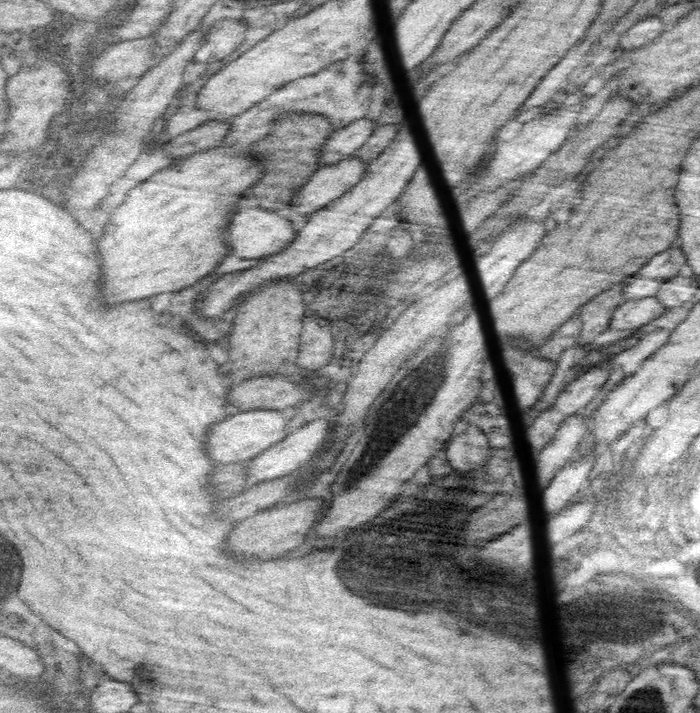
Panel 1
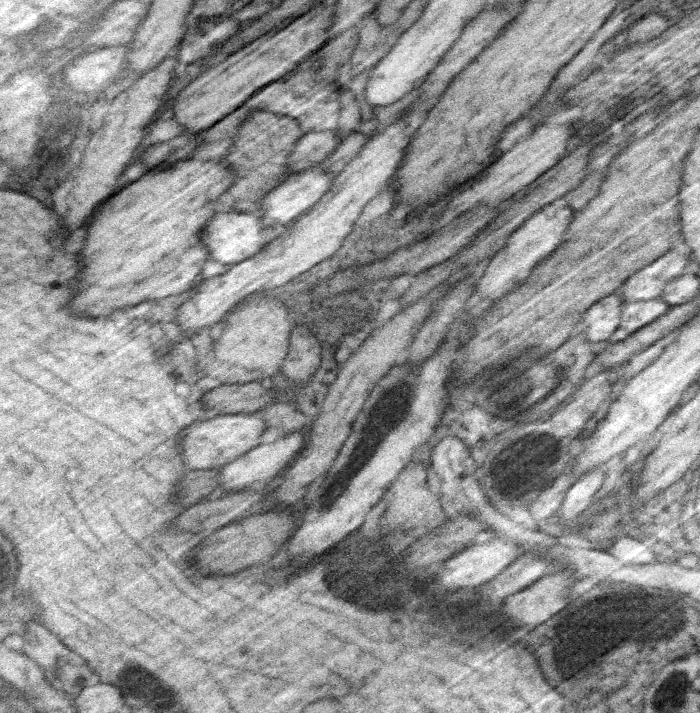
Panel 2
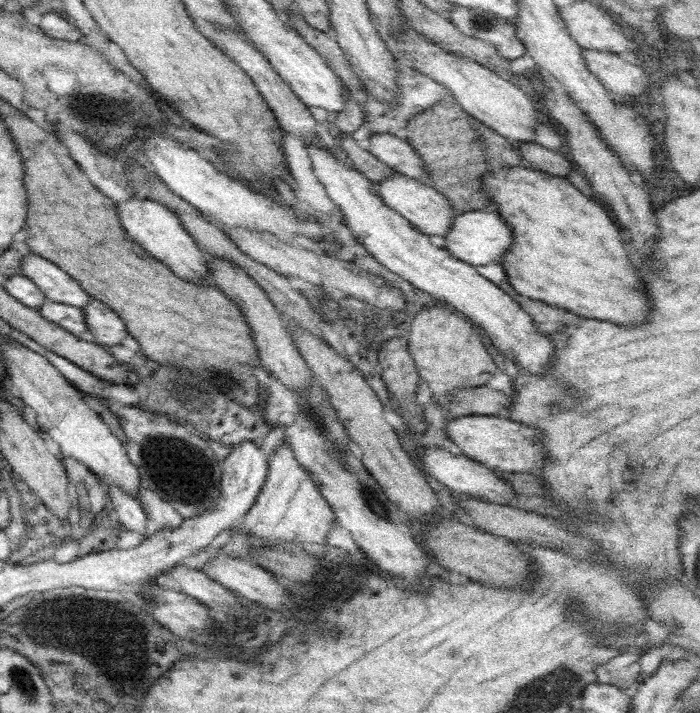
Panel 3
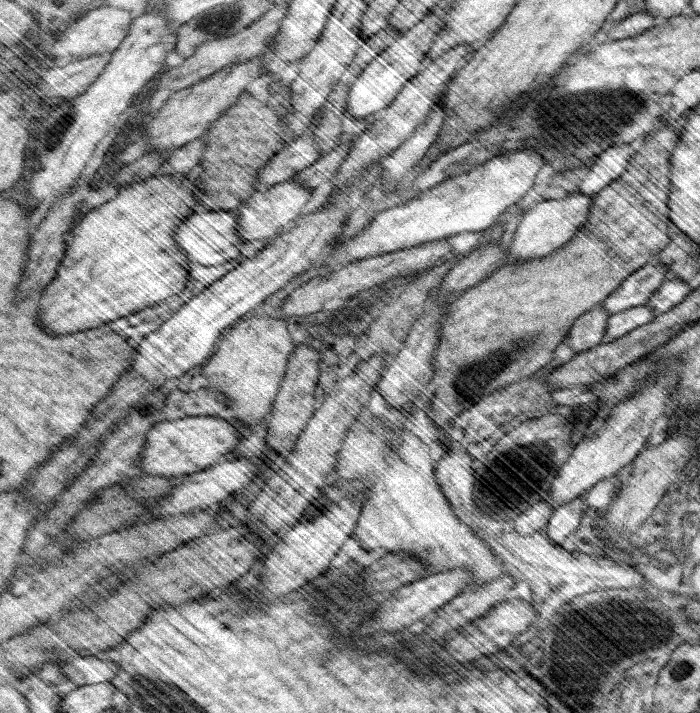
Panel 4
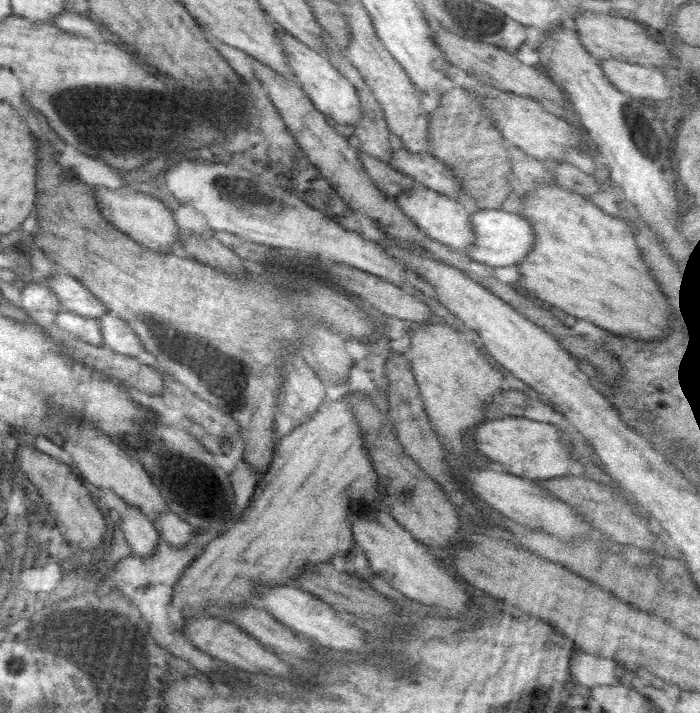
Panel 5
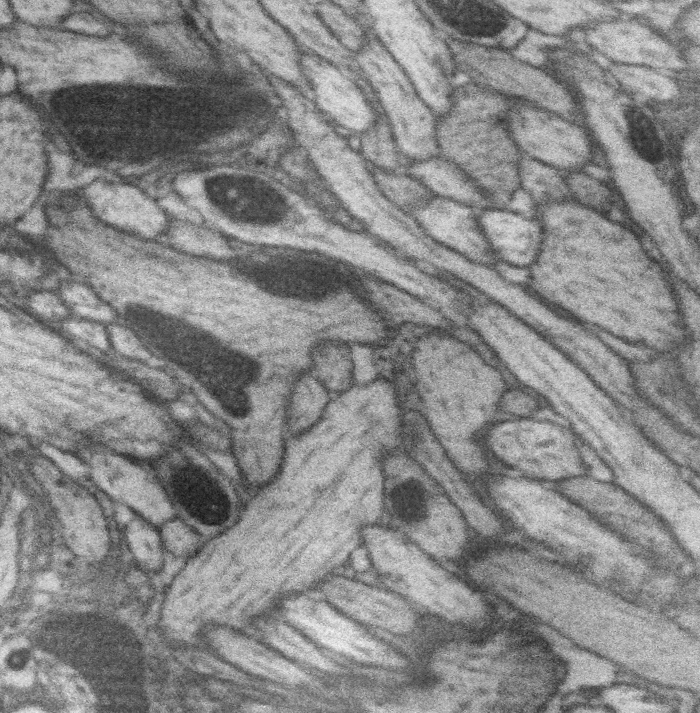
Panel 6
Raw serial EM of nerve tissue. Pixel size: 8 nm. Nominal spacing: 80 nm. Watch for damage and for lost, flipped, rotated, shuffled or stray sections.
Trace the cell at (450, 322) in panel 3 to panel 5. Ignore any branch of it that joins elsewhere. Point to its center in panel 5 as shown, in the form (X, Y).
(454, 379)

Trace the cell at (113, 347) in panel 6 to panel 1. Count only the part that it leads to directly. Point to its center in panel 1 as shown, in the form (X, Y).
(597, 313)

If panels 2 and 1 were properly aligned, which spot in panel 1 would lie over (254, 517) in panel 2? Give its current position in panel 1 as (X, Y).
(265, 514)

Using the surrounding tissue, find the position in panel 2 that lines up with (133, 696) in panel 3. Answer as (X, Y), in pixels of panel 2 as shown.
(566, 696)

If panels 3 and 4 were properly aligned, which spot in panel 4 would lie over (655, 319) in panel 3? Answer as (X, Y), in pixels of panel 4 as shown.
(44, 319)

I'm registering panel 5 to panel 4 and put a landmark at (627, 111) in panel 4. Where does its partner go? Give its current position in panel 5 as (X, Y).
(72, 111)

